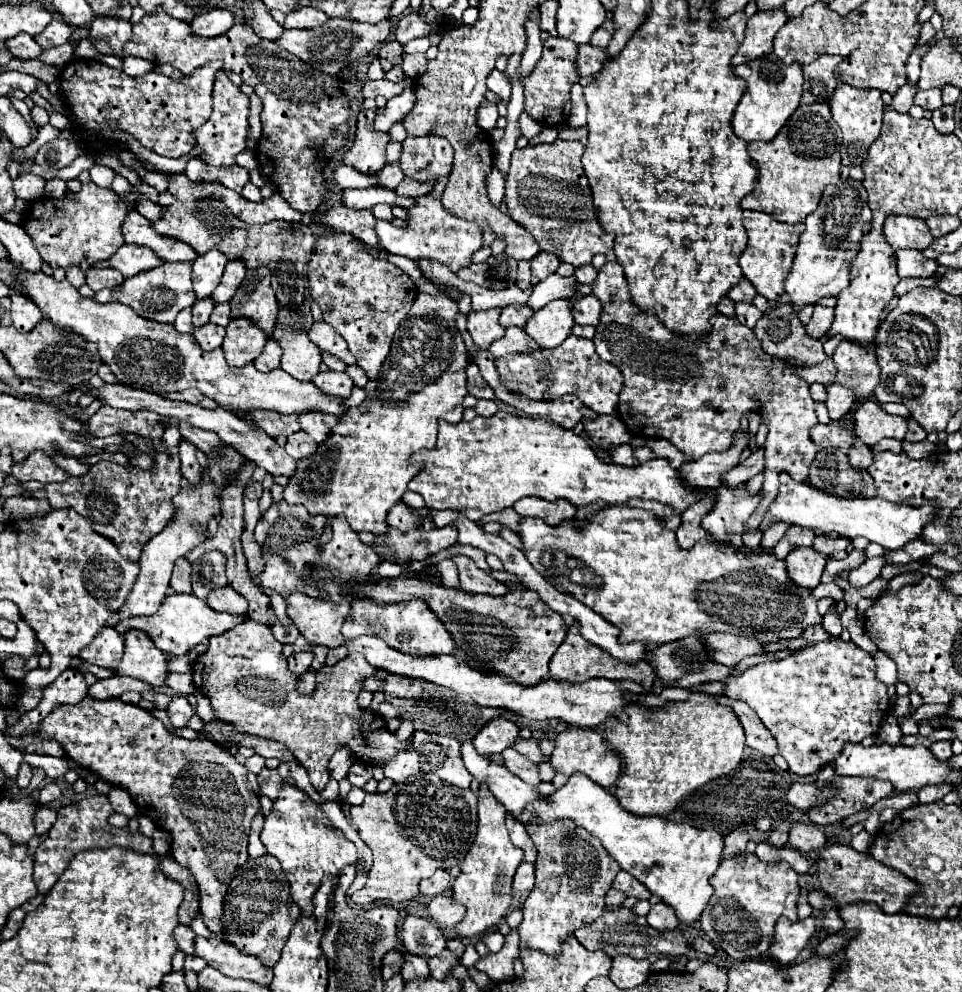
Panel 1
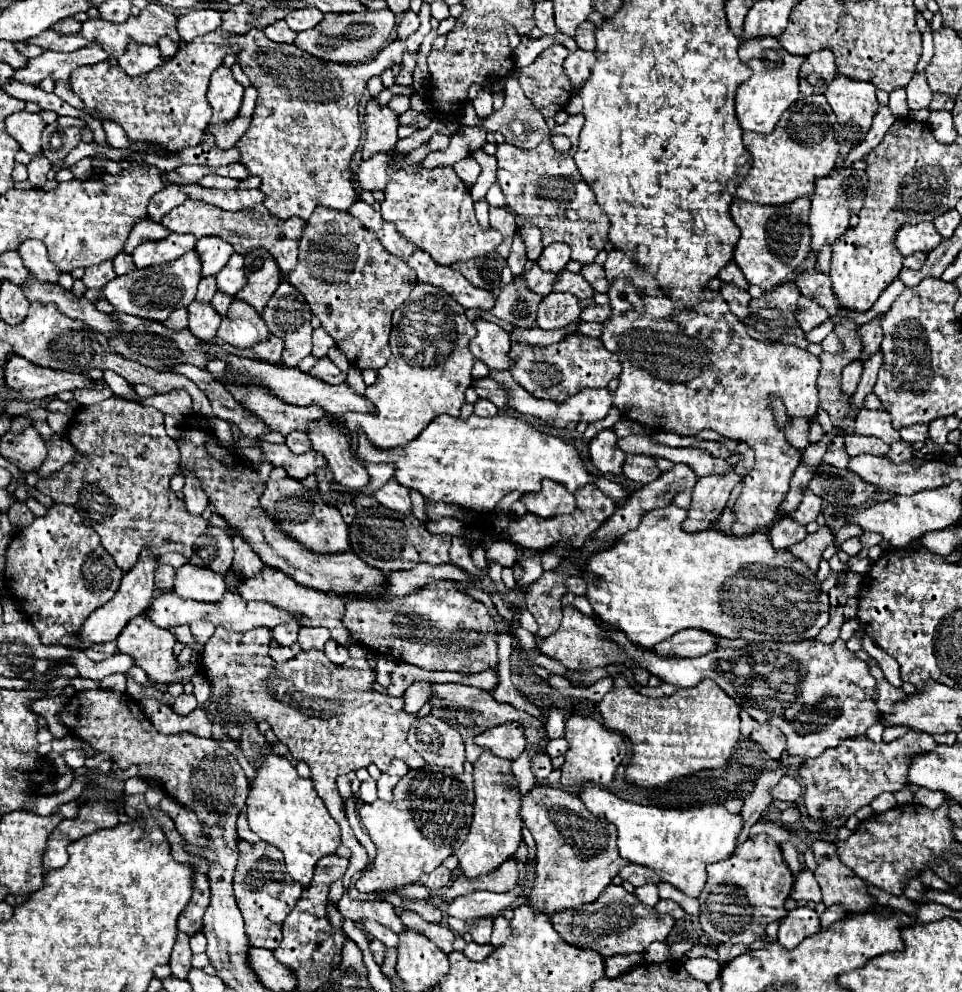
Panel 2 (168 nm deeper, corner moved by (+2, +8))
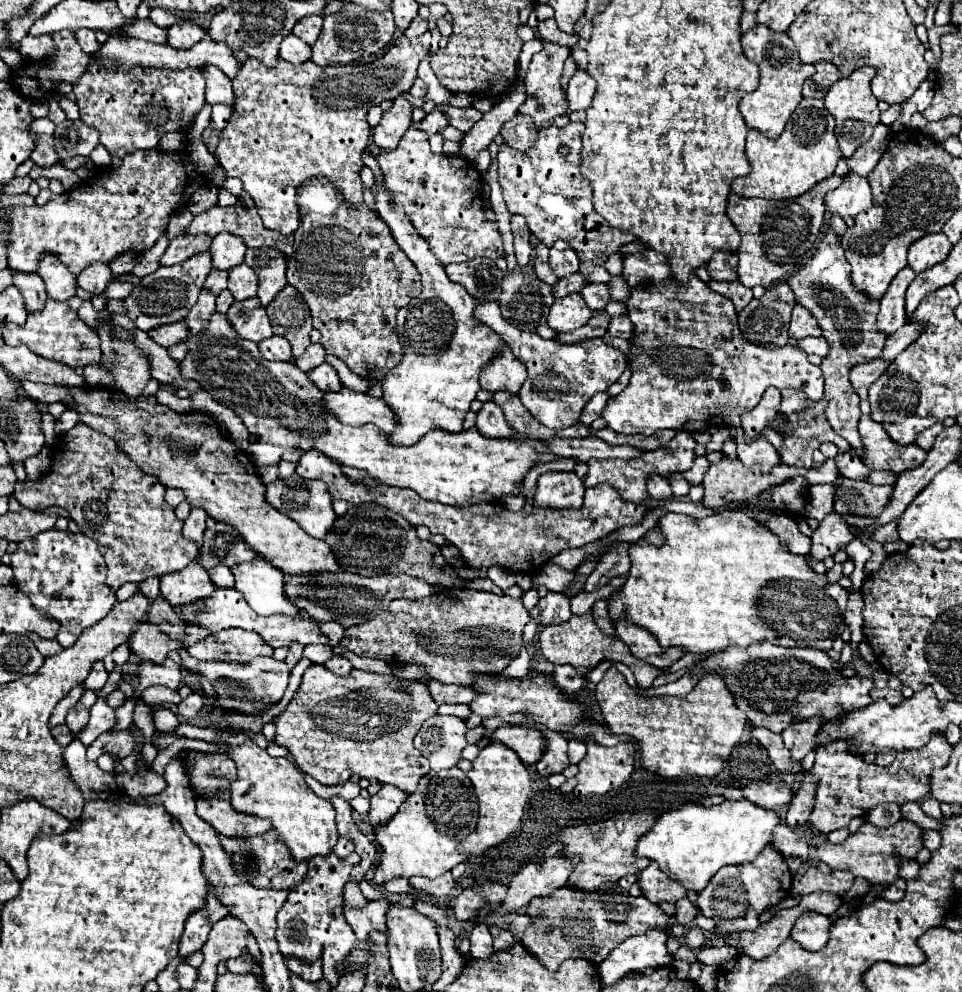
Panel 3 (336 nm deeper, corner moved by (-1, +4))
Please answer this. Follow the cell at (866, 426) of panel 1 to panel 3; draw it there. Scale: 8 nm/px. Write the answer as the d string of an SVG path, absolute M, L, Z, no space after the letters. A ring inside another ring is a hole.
M861 416L859 434L865 444L865 464L871 470L893 470L899 474L925 460L925 450L917 444L905 446L895 442L871 416Z

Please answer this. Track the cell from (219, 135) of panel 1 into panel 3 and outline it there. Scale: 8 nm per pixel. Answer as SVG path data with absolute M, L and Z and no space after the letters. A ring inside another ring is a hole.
M203 66L205 80L207 80L207 104L225 104L231 110L235 110L235 92L231 86L231 80L225 76L225 72L217 70L217 66Z

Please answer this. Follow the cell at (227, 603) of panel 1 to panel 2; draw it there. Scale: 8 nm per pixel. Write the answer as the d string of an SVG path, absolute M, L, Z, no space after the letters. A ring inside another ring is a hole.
M188 562L176 570L172 590L182 598L192 598L200 602L220 602L226 592L226 584L220 574L192 566Z

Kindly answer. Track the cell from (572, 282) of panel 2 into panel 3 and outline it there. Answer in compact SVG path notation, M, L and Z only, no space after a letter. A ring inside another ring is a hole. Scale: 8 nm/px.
M585 284L579 294L585 298L587 306L589 306L593 312L595 312L595 310L603 310L603 308L607 306L607 302L611 300L611 298L609 298L609 290L607 290L605 284Z

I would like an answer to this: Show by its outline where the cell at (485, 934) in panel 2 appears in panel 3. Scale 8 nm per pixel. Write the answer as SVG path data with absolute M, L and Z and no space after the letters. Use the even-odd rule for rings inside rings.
M477 922L469 940L471 940L471 956L473 958L489 958L495 952L493 938L489 934L489 926L483 922Z

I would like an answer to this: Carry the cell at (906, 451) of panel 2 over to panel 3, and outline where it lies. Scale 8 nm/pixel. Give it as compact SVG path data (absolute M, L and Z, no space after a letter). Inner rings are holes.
M829 228L813 258L793 276L787 278L787 284L791 286L797 302L805 306L823 328L823 336L831 344L829 356L823 358L821 370L825 376L825 400L827 400L827 420L831 428L845 438L853 450L863 456L863 442L857 432L857 418L861 416L859 410L859 396L851 388L849 372L859 362L871 362L881 356L881 346L885 342L885 334L877 332L875 318L879 312L879 302L869 302L865 294L857 294L849 282L849 262L843 256L839 236Z

